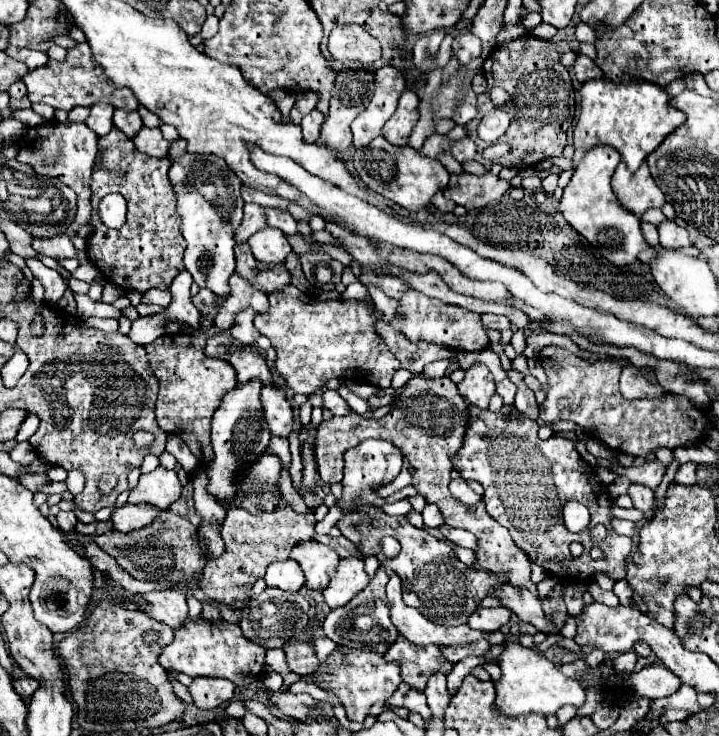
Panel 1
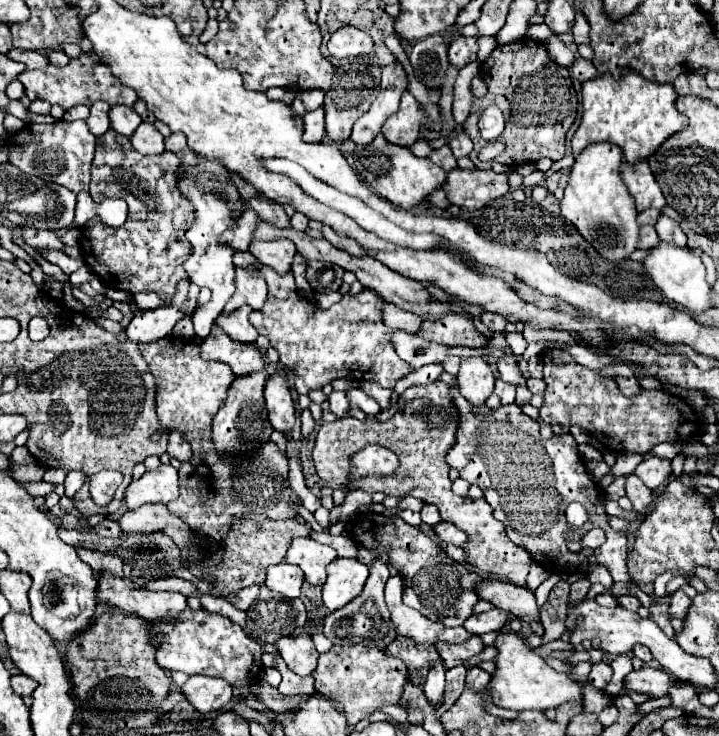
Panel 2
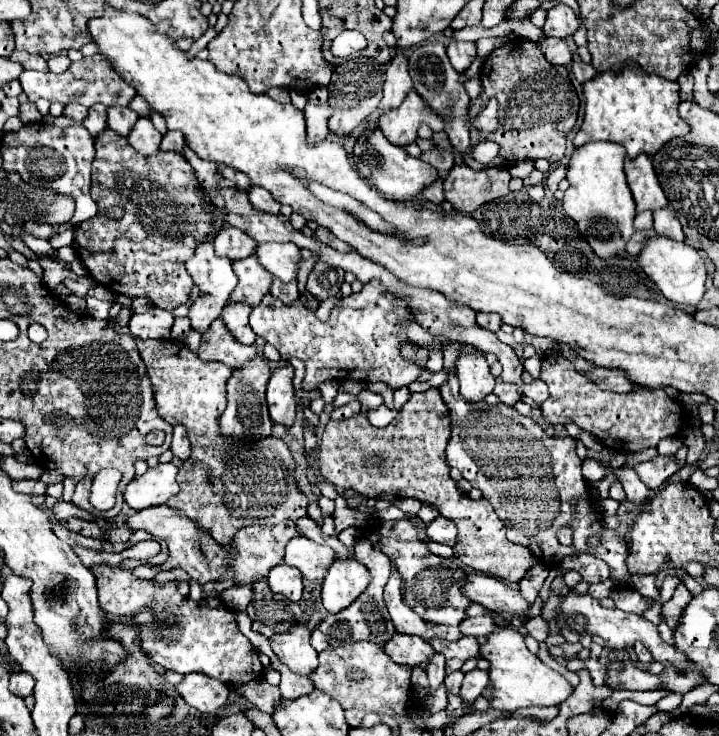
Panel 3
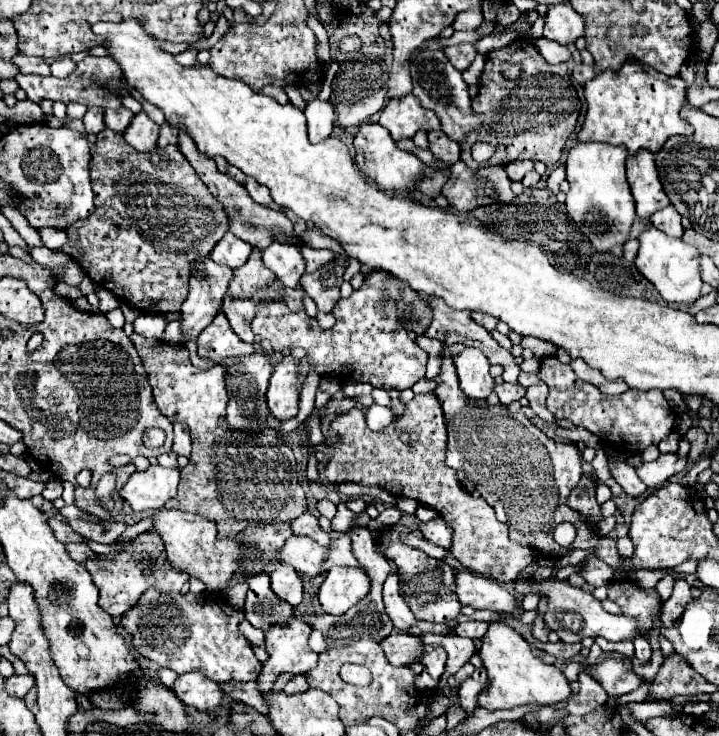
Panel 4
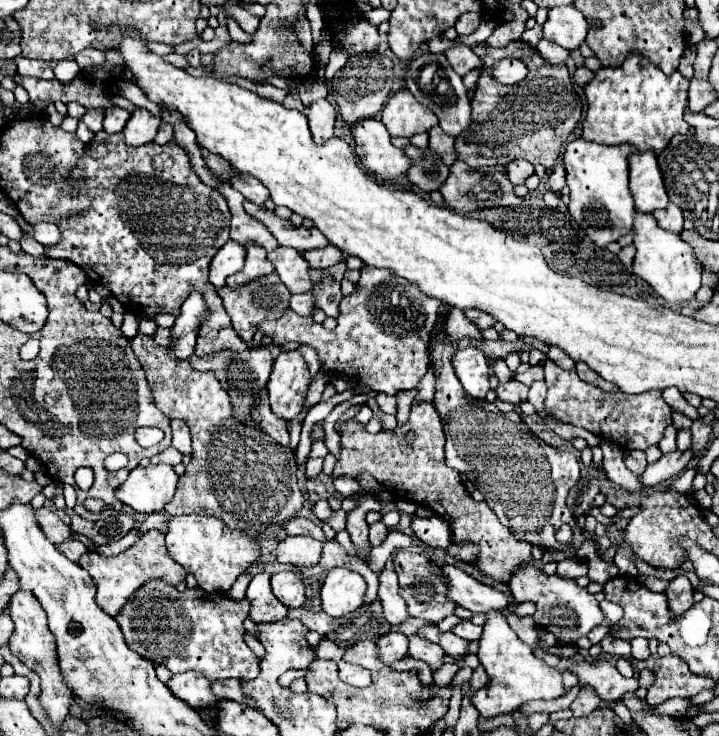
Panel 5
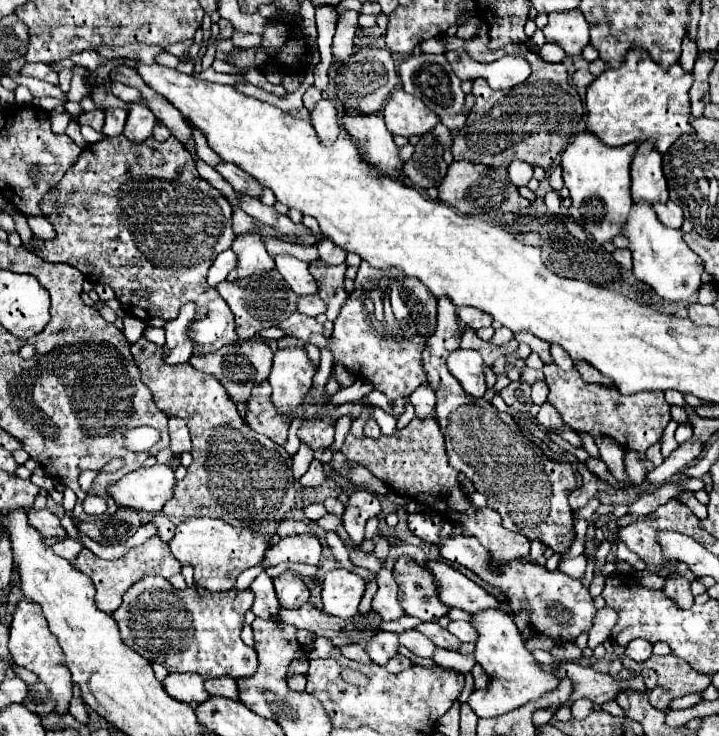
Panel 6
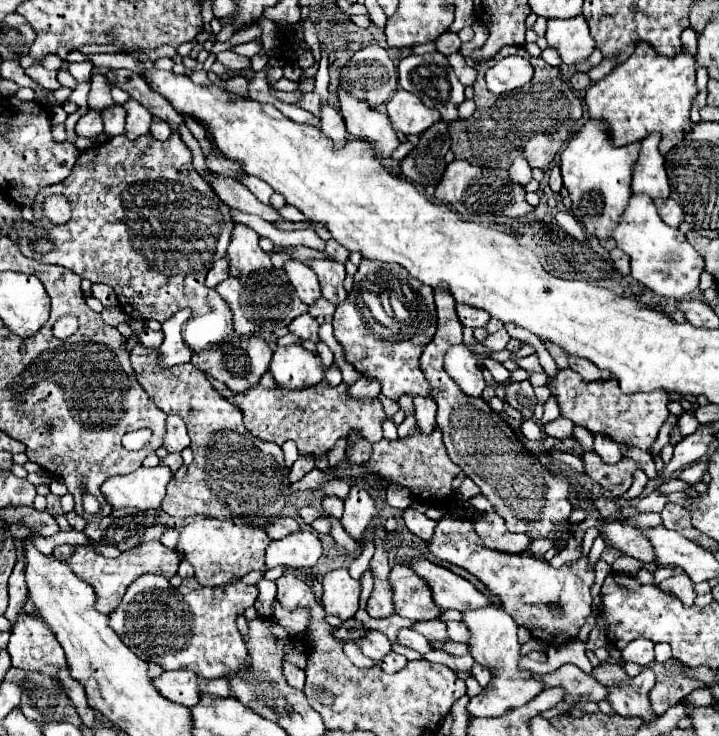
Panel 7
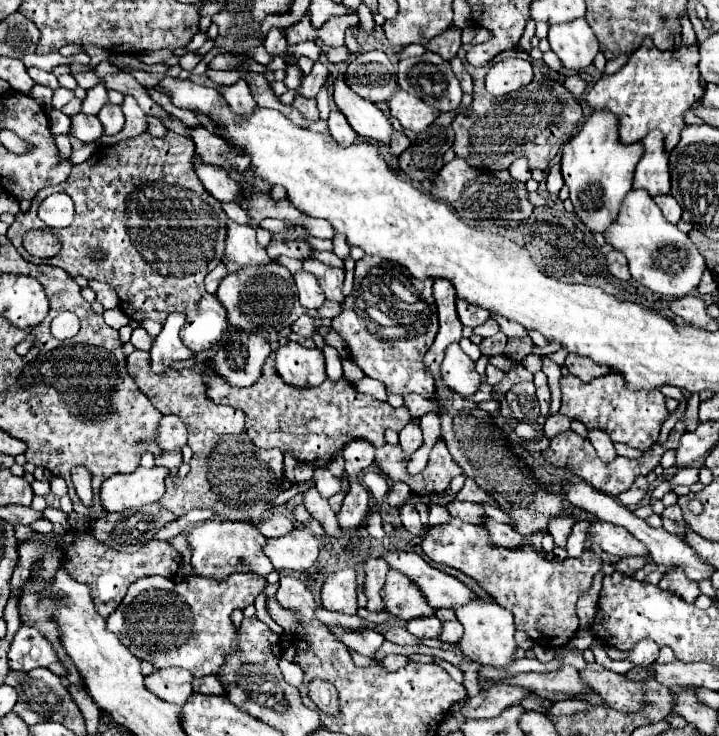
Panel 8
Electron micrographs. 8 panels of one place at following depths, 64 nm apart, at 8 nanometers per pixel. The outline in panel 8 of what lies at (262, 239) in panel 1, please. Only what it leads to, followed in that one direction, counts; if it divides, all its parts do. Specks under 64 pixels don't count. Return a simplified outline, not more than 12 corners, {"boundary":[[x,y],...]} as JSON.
{"boundary":[[308,272],[294,276],[300,304],[320,308],[324,292]]}

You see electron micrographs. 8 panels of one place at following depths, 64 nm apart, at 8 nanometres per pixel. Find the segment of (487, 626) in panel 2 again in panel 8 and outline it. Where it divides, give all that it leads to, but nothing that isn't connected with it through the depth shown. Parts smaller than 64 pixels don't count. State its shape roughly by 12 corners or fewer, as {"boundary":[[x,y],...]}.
{"boundary":[[458,620],[442,622],[438,640],[458,644],[462,624]]}

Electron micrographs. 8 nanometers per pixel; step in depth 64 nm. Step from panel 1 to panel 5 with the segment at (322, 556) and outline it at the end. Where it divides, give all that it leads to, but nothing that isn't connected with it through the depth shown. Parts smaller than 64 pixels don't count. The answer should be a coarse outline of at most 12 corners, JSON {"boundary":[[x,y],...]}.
{"boundary":[[288,536],[272,554],[280,564],[316,566],[322,542]]}

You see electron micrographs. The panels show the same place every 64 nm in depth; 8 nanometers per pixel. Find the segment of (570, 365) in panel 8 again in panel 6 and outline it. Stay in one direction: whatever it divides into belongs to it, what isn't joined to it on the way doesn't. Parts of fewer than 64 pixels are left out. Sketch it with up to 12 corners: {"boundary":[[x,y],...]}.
{"boundary":[[576,360],[574,368],[586,382],[610,384],[596,368]]}

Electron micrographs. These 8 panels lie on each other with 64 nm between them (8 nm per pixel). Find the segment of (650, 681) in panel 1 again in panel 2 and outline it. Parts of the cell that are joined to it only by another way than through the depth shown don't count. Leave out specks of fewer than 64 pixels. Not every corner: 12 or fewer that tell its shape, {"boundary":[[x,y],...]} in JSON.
{"boundary":[[632,670],[624,678],[628,690],[662,698],[672,688],[668,672]]}

